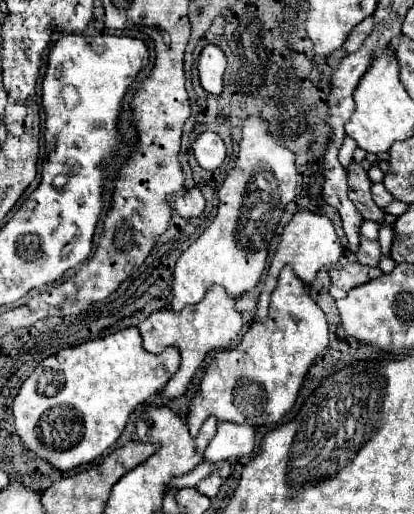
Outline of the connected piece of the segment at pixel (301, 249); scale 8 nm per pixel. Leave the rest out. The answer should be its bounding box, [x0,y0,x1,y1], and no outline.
[255,210,341,318]

